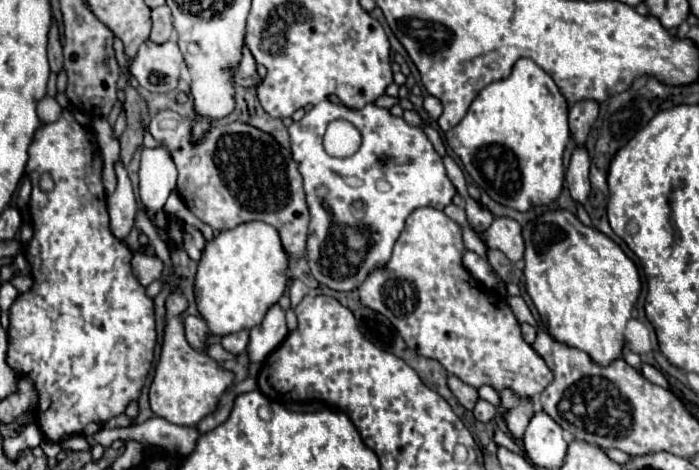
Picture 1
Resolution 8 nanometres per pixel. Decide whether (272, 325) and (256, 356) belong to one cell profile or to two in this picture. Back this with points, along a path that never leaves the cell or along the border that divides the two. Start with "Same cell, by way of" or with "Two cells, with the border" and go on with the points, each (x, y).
Same cell, by way of (269, 341)

